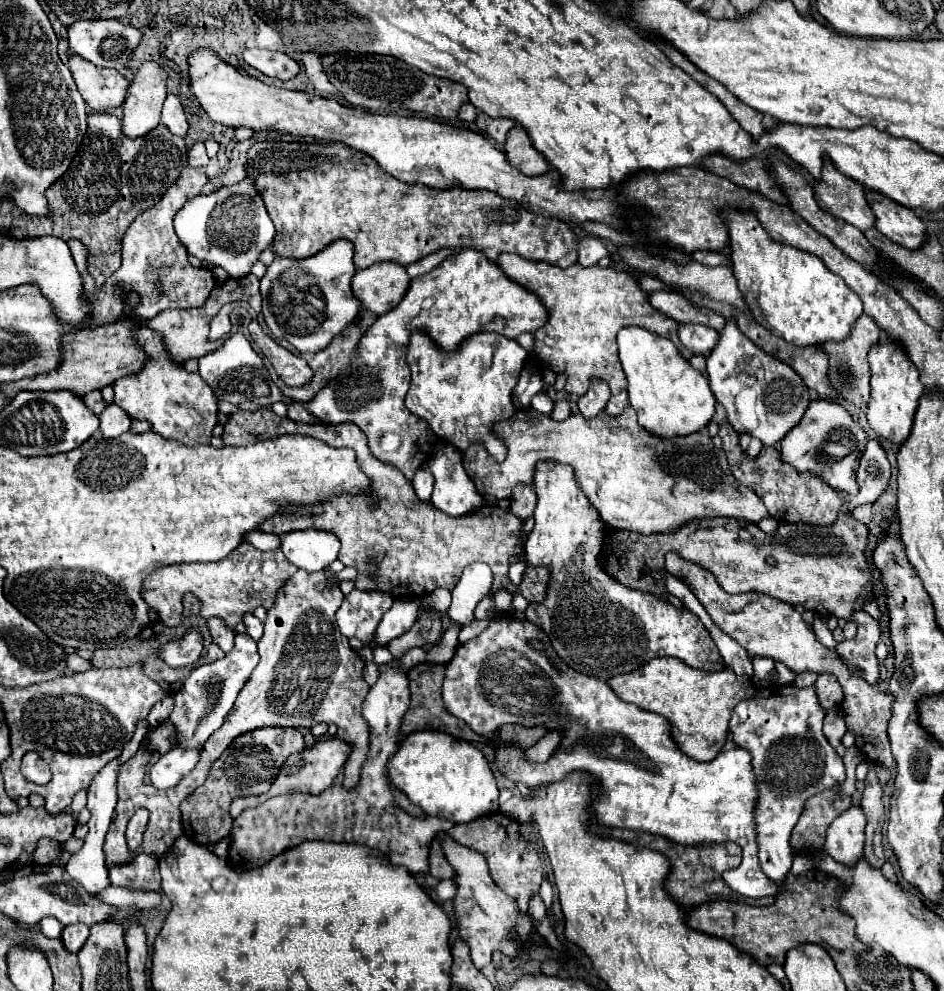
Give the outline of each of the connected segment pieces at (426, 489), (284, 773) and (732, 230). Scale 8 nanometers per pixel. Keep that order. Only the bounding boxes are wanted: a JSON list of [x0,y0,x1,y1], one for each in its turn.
[[413,465,433,501],[231,737,351,817],[719,209,863,347]]

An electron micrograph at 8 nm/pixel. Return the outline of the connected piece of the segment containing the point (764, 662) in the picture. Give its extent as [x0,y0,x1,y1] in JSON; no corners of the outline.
[753,655,775,679]

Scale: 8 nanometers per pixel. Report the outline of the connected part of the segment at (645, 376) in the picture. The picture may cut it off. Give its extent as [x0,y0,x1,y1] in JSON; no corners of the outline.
[617,327,715,439]

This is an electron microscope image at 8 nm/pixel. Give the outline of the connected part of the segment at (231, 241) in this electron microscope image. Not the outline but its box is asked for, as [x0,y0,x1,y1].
[175,179,275,279]

